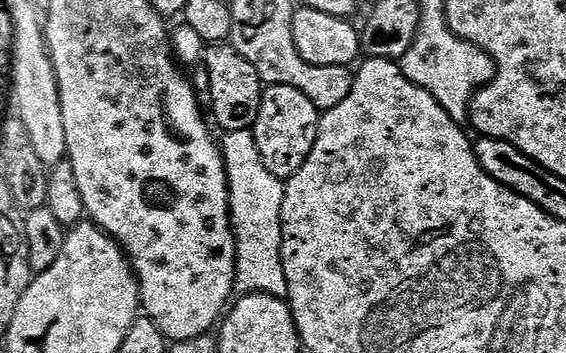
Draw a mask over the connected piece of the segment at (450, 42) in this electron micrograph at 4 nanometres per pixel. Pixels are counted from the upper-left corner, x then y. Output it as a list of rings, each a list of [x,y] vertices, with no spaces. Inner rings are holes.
[[[422,28],[413,44],[405,50],[400,67],[412,82],[431,92],[438,104],[457,122],[464,124],[470,118],[470,105],[475,93],[496,77],[497,64],[483,47],[448,32],[442,40],[432,39],[428,29]]]

